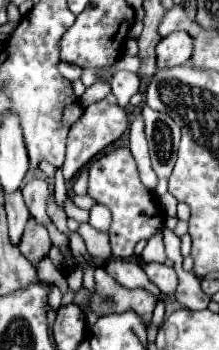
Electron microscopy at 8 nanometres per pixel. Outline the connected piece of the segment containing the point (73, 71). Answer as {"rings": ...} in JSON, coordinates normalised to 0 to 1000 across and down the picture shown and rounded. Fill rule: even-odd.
{"rings":[[[279,174],[269,180],[269,203],[297,223],[306,223],[320,231],[361,226],[374,211],[374,194],[342,183],[292,174]]]}

